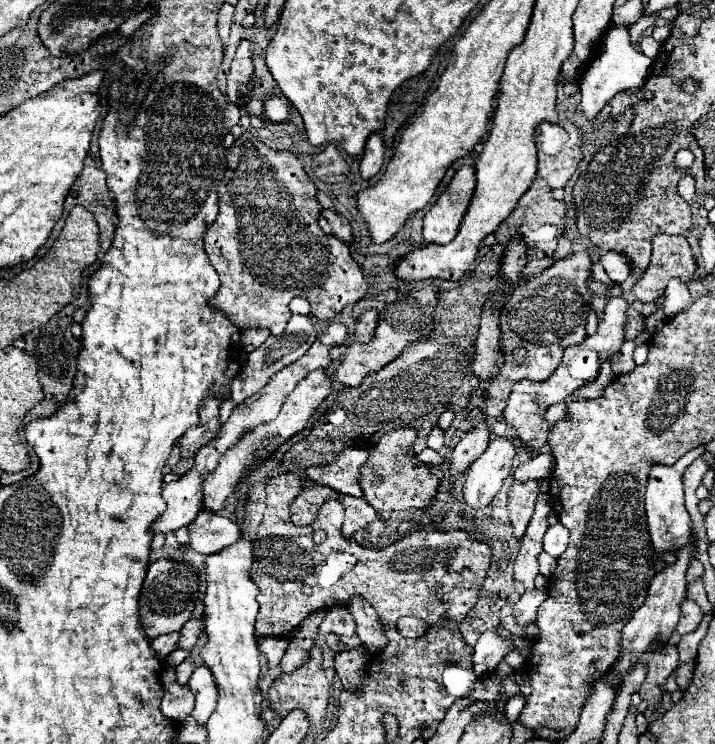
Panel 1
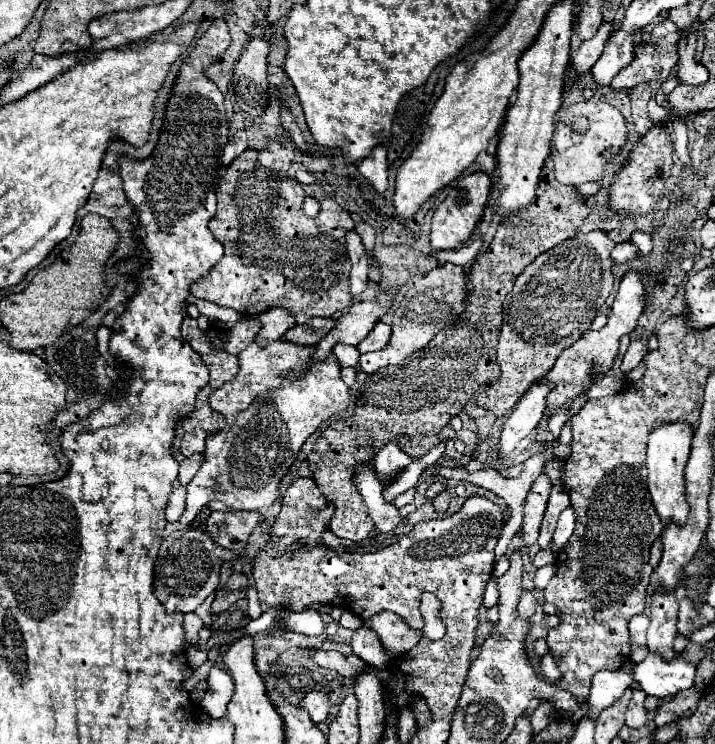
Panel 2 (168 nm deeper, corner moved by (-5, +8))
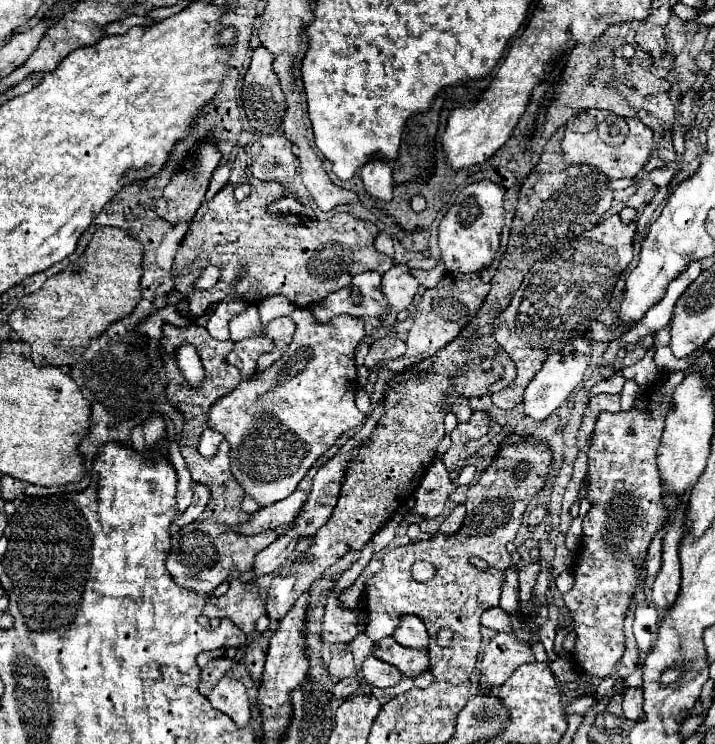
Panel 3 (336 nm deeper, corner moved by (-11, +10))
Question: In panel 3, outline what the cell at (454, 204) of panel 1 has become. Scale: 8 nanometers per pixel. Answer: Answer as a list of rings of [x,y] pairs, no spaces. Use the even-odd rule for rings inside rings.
[[[480,180],[468,184],[444,214],[438,230],[438,244],[442,252],[442,262],[452,274],[472,274],[490,266],[498,250],[498,238],[504,226],[504,192],[498,184],[490,180]]]

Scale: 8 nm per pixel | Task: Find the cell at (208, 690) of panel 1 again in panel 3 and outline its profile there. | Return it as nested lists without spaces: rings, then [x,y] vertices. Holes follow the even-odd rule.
[[[222,676],[220,682],[212,688],[208,702],[228,714],[238,726],[246,726],[250,722],[250,700],[244,684],[236,678]]]

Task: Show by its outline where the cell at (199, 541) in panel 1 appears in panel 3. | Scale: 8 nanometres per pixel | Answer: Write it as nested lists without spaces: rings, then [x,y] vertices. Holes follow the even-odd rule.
[[[296,490],[296,492],[292,492],[292,496],[254,512],[250,520],[246,520],[244,524],[238,526],[238,532],[252,536],[252,534],[260,534],[260,532],[290,524],[296,518],[296,514],[302,510],[304,500],[306,500],[306,494]]]

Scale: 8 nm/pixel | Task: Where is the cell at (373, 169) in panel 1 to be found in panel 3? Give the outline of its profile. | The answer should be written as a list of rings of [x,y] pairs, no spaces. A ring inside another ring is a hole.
[[[372,160],[360,168],[360,176],[364,180],[364,188],[370,196],[376,196],[380,200],[392,200],[394,180],[392,180],[392,168],[386,160]]]

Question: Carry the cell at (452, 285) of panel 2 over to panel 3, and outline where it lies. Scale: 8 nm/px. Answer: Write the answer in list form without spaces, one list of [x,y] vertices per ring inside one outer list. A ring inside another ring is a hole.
[[[446,274],[434,288],[424,290],[422,298],[418,300],[414,316],[412,316],[408,340],[406,340],[406,346],[408,346],[406,354],[400,358],[394,358],[394,360],[378,362],[378,368],[402,372],[404,368],[410,368],[412,364],[416,364],[428,356],[434,356],[436,350],[442,348],[444,344],[448,344],[452,338],[456,338],[460,328],[478,312],[488,290],[490,290],[490,284],[482,282],[482,278],[478,274]]]

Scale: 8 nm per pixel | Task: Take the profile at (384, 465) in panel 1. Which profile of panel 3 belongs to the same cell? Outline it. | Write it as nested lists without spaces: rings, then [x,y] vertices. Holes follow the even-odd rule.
[[[458,504],[458,506],[456,506],[452,512],[450,512],[450,516],[448,516],[448,518],[442,522],[440,532],[444,532],[444,534],[454,534],[454,532],[460,528],[460,524],[462,524],[464,514],[466,514],[464,504]]]

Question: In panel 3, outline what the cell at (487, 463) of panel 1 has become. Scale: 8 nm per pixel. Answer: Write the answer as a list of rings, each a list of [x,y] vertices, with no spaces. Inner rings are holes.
[[[582,336],[582,338],[572,338],[572,342],[568,342],[562,352],[548,356],[540,372],[532,378],[532,382],[524,390],[524,416],[534,418],[534,422],[546,420],[584,378],[584,372],[590,364],[590,354],[592,354],[590,340]]]

